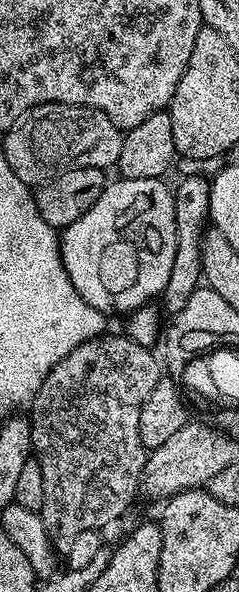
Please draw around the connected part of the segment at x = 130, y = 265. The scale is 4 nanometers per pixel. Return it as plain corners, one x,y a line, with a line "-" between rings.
121,177
117,181
110,180
105,186
103,195
99,195
99,199
90,209
83,215
79,215
79,219
75,219
75,223
71,223
65,229
60,230
59,240
61,243
61,258
63,259
63,267
67,271
67,275
71,279
71,283
75,287
75,291
79,291
79,295
88,305
95,307
106,315
112,313
121,313
120,315
128,315
135,312
139,307
150,304
154,299
160,298
167,287
167,279
171,279
171,267
175,263
175,203
173,202
173,189
165,186
166,183
162,178
155,179
131,179
130,177

